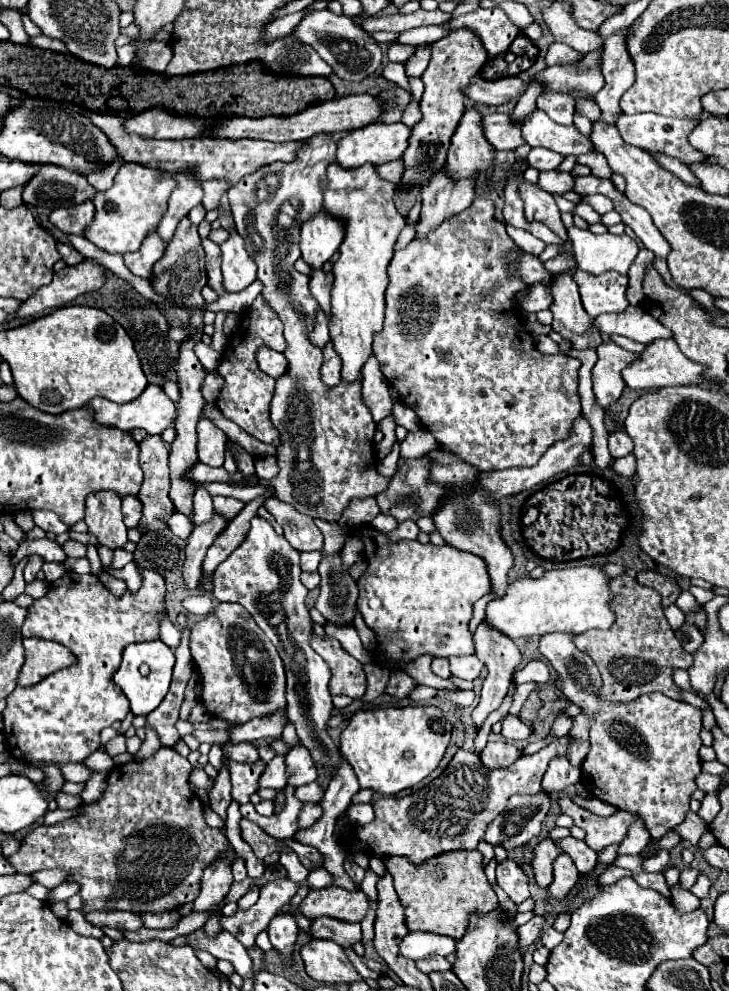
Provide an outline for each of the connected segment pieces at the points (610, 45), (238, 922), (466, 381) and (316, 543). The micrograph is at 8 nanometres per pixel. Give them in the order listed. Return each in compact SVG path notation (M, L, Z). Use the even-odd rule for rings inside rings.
M620 29L608 39L604 39L604 49L602 49L602 77L604 77L604 87L596 93L596 103L602 109L600 121L616 121L620 113L620 97L628 87L634 83L634 63L628 55L626 47L626 37L628 29Z
M290 879L270 881L260 889L260 899L250 909L238 909L232 917L222 915L220 927L232 933L242 945L252 947L254 939L260 931L268 927L268 921L276 915L276 911L290 903L298 885Z
M476 197L466 211L452 215L450 219L442 221L434 231L430 231L428 235L416 237L404 249L398 249L394 253L390 267L388 267L390 285L386 289L384 329L380 331L380 335L376 335L376 343L374 343L374 355L380 363L380 371L386 377L388 387L392 391L396 391L400 401L418 415L422 427L434 435L438 445L442 449L452 451L458 459L476 467L478 471L498 471L498 469L508 469L508 467L532 467L532 465L536 465L538 459L544 455L544 451L554 441L562 441L570 435L574 419L582 413L580 397L578 397L580 361L566 357L566 355L544 355L544 353L540 353L534 345L534 337L528 331L522 329L524 321L516 313L520 309L514 305L514 295L524 291L528 285L520 279L520 273L510 267L510 263L514 263L518 259L520 259L520 247L508 237L506 223L496 219L494 201L490 201L488 197Z
M270 497L264 507L274 515L282 527L282 535L288 543L294 543L298 551L322 551L324 537L310 515L298 513L292 505L278 501L276 497Z

